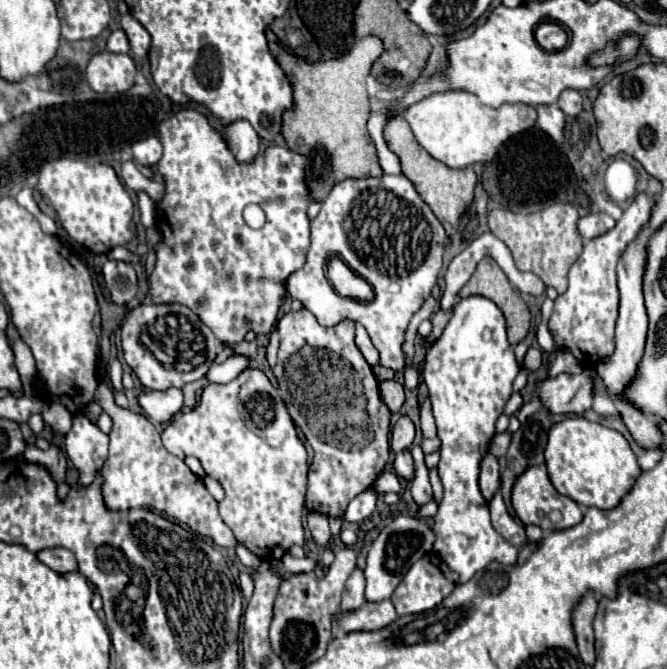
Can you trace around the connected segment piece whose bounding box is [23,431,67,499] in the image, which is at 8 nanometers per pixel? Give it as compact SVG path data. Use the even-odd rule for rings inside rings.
M53 431L53 441L51 441L51 449L41 451L41 449L27 449L23 455L27 461L33 463L41 463L43 467L47 467L51 471L51 475L57 479L59 483L59 497L63 499L67 495L67 485L63 483L65 479L65 471L67 471L67 457L65 457L65 449L63 449L63 439L65 435L55 433Z

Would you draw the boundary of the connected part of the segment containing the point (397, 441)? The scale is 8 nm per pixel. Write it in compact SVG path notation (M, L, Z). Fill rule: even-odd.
M401 417L395 427L393 427L393 437L391 437L391 449L395 453L405 451L413 445L413 437L415 437L415 425L411 423L409 417Z

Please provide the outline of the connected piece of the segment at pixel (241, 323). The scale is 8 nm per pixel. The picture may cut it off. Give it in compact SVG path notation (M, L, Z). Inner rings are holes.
M183 109L179 113L175 113L173 117L161 121L159 125L159 137L161 137L161 145L163 145L163 157L161 161L157 163L157 171L165 177L165 187L167 187L167 193L163 197L163 201L157 203L157 227L161 231L161 241L159 245L155 247L155 253L157 253L157 263L155 263L155 269L149 277L149 295L151 295L151 301L153 303L181 303L181 305L187 305L195 315L199 315L199 319L209 327L213 329L215 337L227 345L233 345L233 343L241 343L243 337L247 335L247 331L255 331L255 333L269 333L277 321L277 313L279 313L279 307L281 307L281 297L285 295L285 283L287 283L287 277L291 273L295 273L297 269L303 267L303 261L305 261L305 253L307 253L307 245L309 245L309 233L311 233L311 223L307 219L307 207L309 207L309 191L307 191L307 185L305 185L305 177L303 177L303 165L305 165L305 157L299 155L299 153L293 153L291 149L287 147L277 147L277 145L271 145L265 149L265 153L261 153L251 165L239 165L233 157L233 153L229 151L227 143L223 141L223 137L209 125L207 117L201 115L199 111L195 109ZM249 203L257 203L265 215L267 215L267 221L261 229L251 229L245 221L243 221L243 209L249 205Z

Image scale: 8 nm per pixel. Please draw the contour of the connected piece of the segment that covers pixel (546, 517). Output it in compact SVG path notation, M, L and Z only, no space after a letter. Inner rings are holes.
M531 467L517 479L517 483L513 487L513 509L515 509L517 517L521 519L521 523L539 525L543 531L569 529L583 519L579 505L571 497L557 493L553 483L549 481L545 467ZM551 513L553 513L553 521L551 521Z

